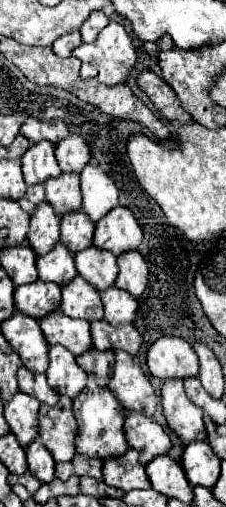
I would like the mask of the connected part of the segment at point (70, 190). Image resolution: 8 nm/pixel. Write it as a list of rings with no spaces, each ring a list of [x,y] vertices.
[[[62,173],[56,179],[50,179],[44,183],[46,187],[46,201],[52,205],[54,213],[58,217],[78,211],[82,205],[80,197],[80,175],[76,173]]]

